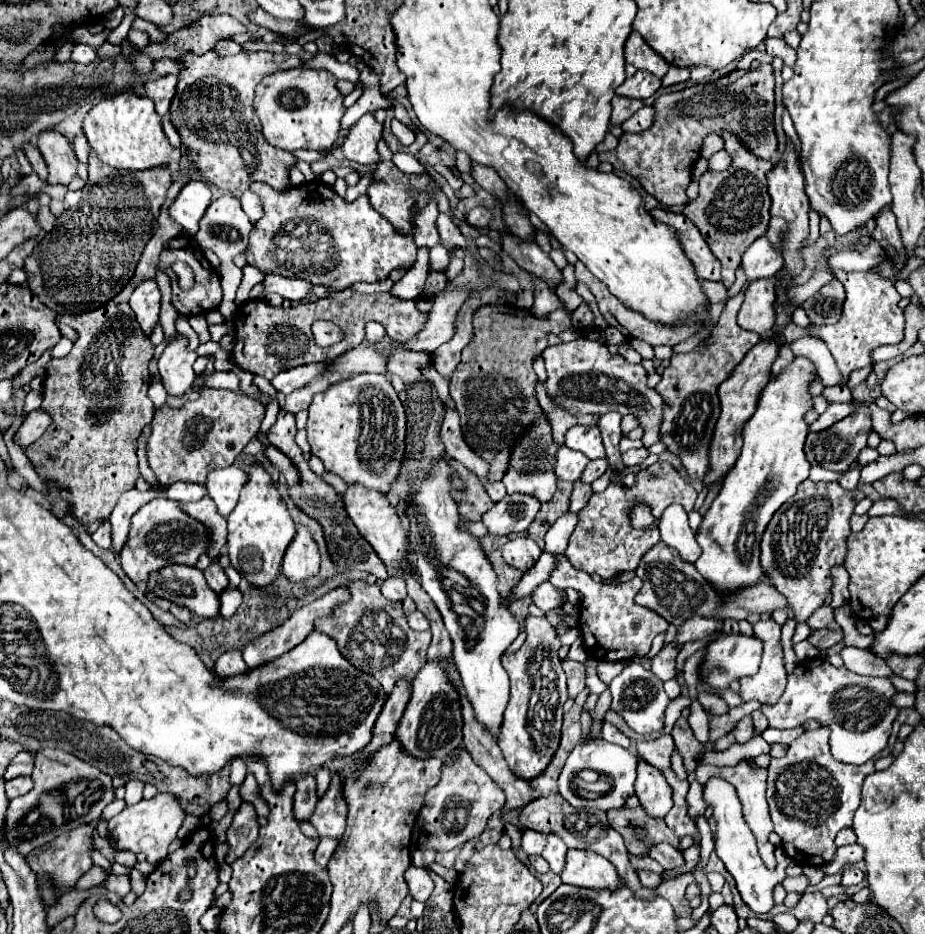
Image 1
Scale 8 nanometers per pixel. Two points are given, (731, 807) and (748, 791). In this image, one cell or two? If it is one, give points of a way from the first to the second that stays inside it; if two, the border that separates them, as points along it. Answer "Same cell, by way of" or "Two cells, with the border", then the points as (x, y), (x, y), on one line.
Two cells, with the border (717, 773), (735, 786), (739, 801), (742, 803), (742, 814), (745, 818), (745, 823), (751, 828), (755, 836), (759, 855)

